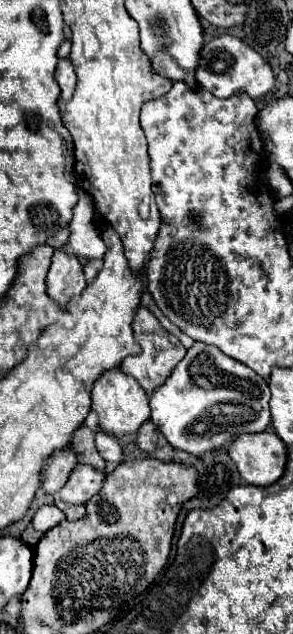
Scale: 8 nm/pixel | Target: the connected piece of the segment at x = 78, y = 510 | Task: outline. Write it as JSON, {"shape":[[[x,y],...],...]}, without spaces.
{"shape":[[[56,502],[56,506],[64,512],[64,516],[66,516],[68,520],[80,520],[80,518],[84,516],[84,506],[82,506],[82,504],[78,504],[78,506],[68,506],[68,504],[64,504],[64,502]]]}

